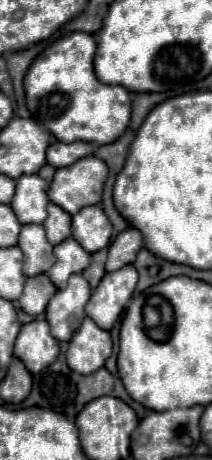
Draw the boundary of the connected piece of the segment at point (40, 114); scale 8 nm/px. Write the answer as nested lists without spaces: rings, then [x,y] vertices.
[[[72,32],[54,44],[50,44],[28,68],[24,76],[26,106],[36,122],[50,130],[60,142],[92,142],[92,144],[110,144],[120,138],[130,122],[130,92],[124,86],[102,84],[92,68],[92,58],[96,52],[96,40],[86,32]]]

